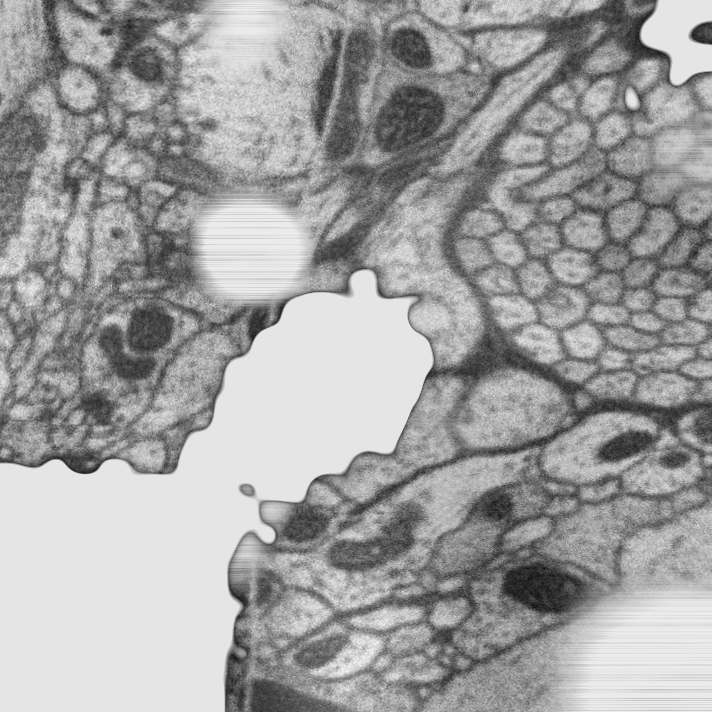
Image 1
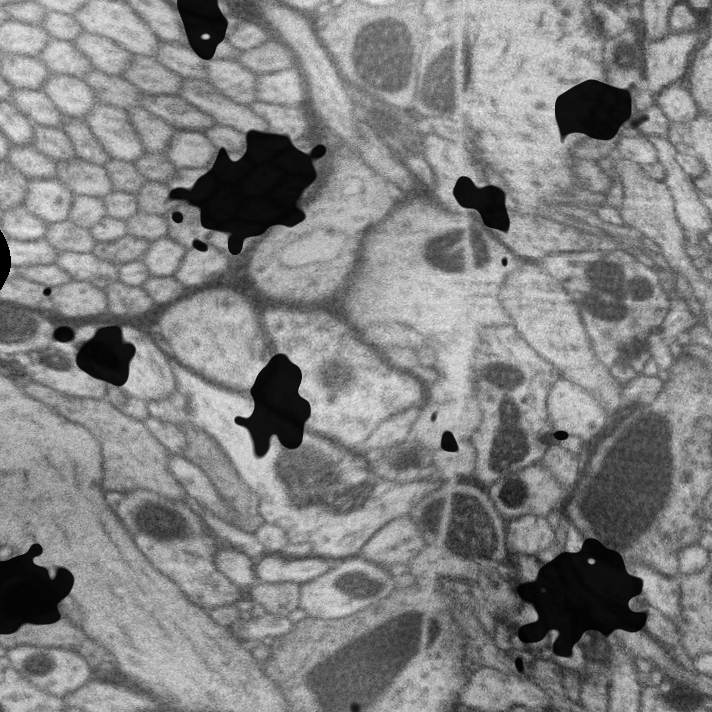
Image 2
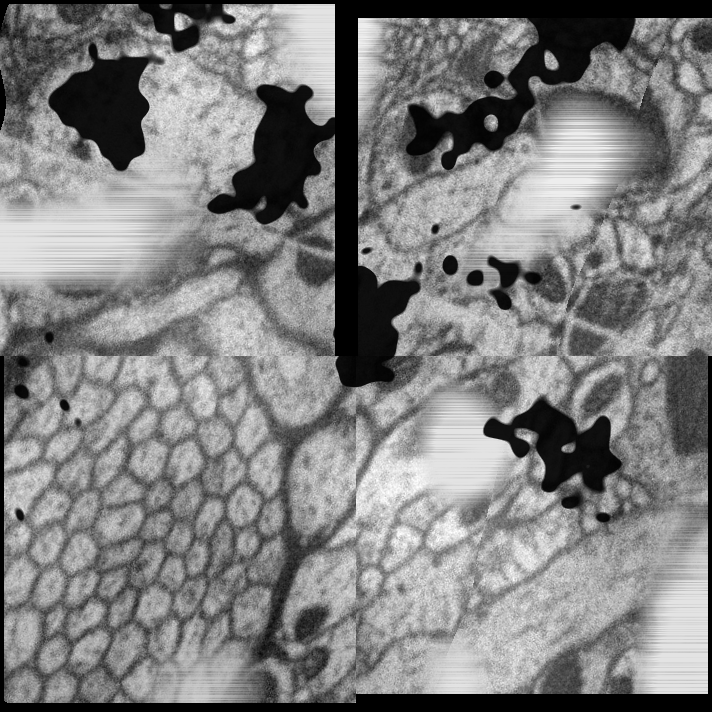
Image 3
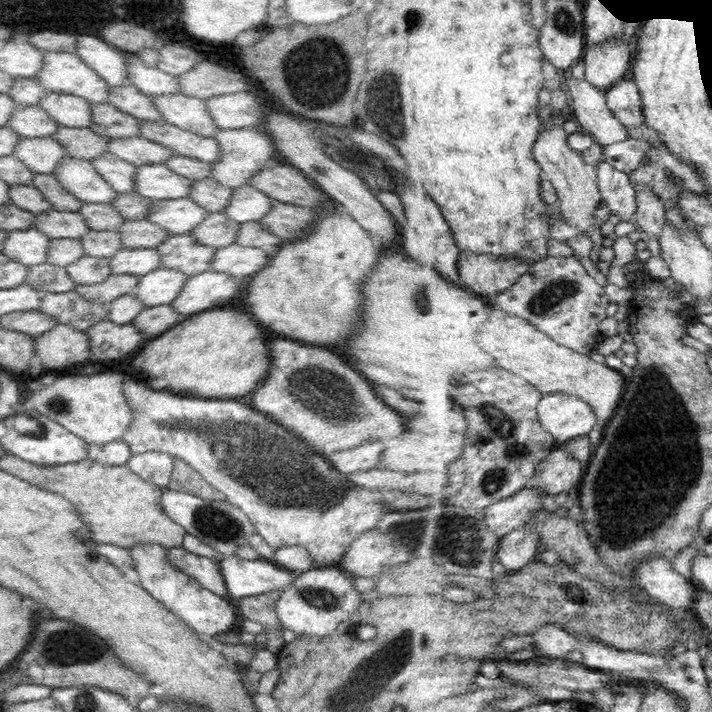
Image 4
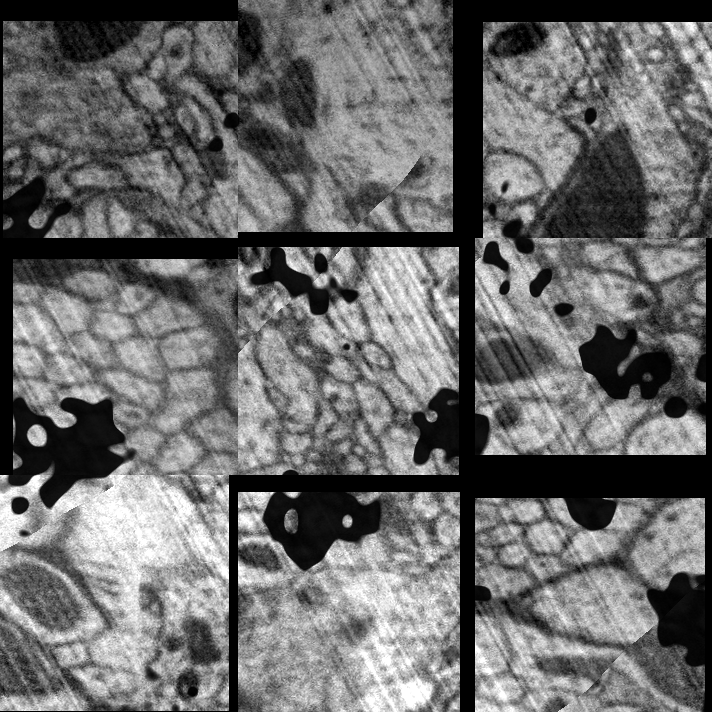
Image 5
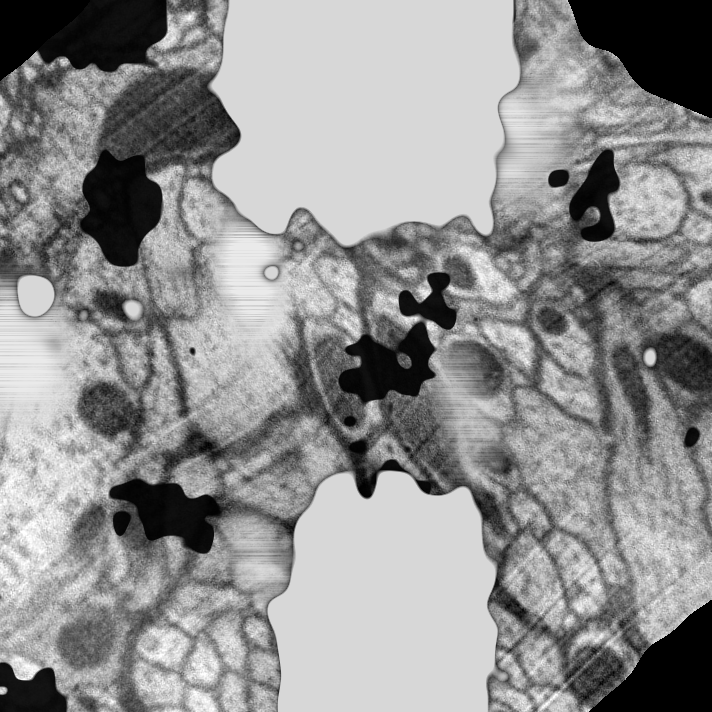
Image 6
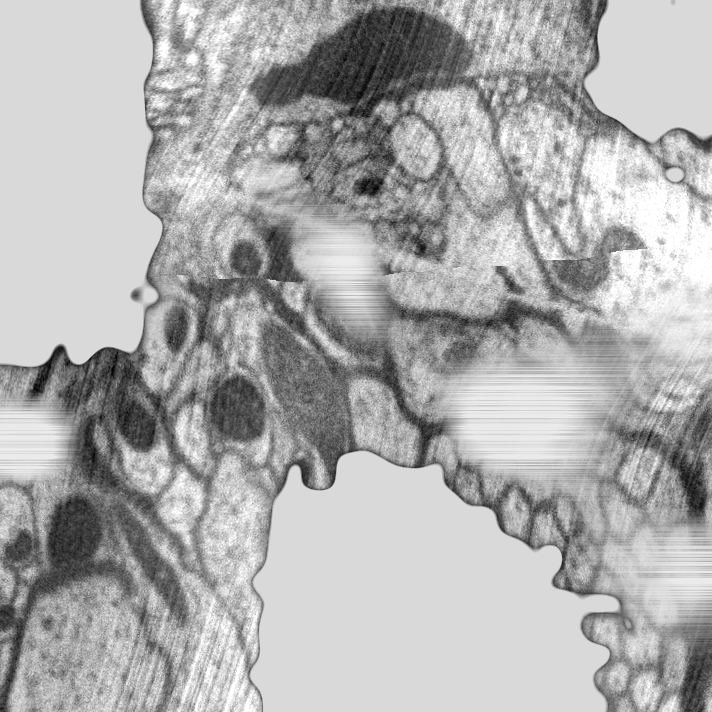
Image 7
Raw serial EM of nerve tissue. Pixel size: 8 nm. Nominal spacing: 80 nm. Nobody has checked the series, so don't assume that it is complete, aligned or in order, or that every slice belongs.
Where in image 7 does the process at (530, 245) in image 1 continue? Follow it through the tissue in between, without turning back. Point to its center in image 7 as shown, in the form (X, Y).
(537, 486)

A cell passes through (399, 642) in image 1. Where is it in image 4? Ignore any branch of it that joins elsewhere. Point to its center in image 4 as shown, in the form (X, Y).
(261, 609)

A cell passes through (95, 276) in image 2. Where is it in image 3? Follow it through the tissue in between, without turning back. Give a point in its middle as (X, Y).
(221, 592)

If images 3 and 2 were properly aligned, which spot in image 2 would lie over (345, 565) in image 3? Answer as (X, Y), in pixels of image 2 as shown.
(150, 374)

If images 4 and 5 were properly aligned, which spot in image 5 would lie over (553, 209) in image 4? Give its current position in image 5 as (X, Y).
(274, 413)

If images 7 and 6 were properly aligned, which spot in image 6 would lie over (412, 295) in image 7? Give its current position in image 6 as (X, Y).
(274, 378)

